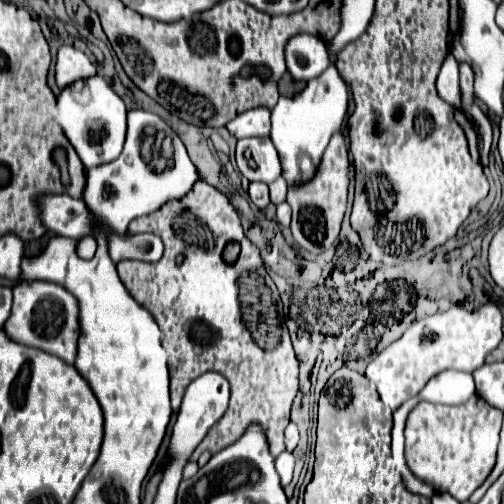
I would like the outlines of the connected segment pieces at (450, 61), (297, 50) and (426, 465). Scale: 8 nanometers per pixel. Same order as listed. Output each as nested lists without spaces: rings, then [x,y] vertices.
[[[449,53],[443,64],[438,80],[436,80],[436,90],[440,98],[452,106],[460,106],[460,86],[458,86],[458,66],[454,56]]]
[[[310,34],[292,36],[286,44],[284,54],[288,72],[292,74],[294,80],[312,80],[330,66],[326,44],[318,36]]]
[[[476,394],[460,406],[422,402],[406,420],[406,462],[416,476],[434,484],[436,492],[450,492],[456,500],[466,502],[496,464],[500,426],[502,410]]]

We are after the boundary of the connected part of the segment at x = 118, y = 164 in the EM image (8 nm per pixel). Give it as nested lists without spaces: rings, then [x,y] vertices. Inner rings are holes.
[[[132,110],[128,112],[128,136],[120,158],[116,158],[110,164],[100,164],[88,170],[88,186],[86,186],[84,200],[88,208],[98,216],[98,220],[102,220],[102,224],[114,228],[116,232],[126,232],[128,224],[134,218],[152,214],[154,210],[158,210],[162,204],[170,200],[184,198],[198,180],[200,176],[196,166],[192,164],[182,140],[170,130],[170,126],[152,112]],[[162,134],[170,136],[172,154],[164,162],[160,160],[148,162],[146,156],[154,158],[156,154],[160,154],[160,142],[164,138]]]

